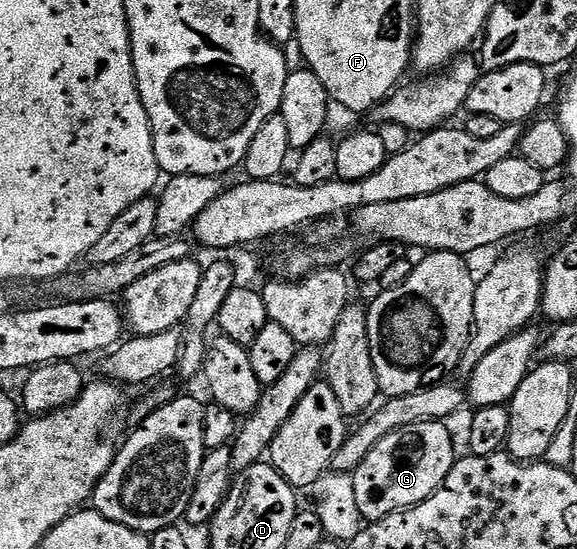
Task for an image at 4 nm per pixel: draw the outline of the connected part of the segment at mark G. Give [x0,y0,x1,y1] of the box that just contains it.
[353,421,457,522]

